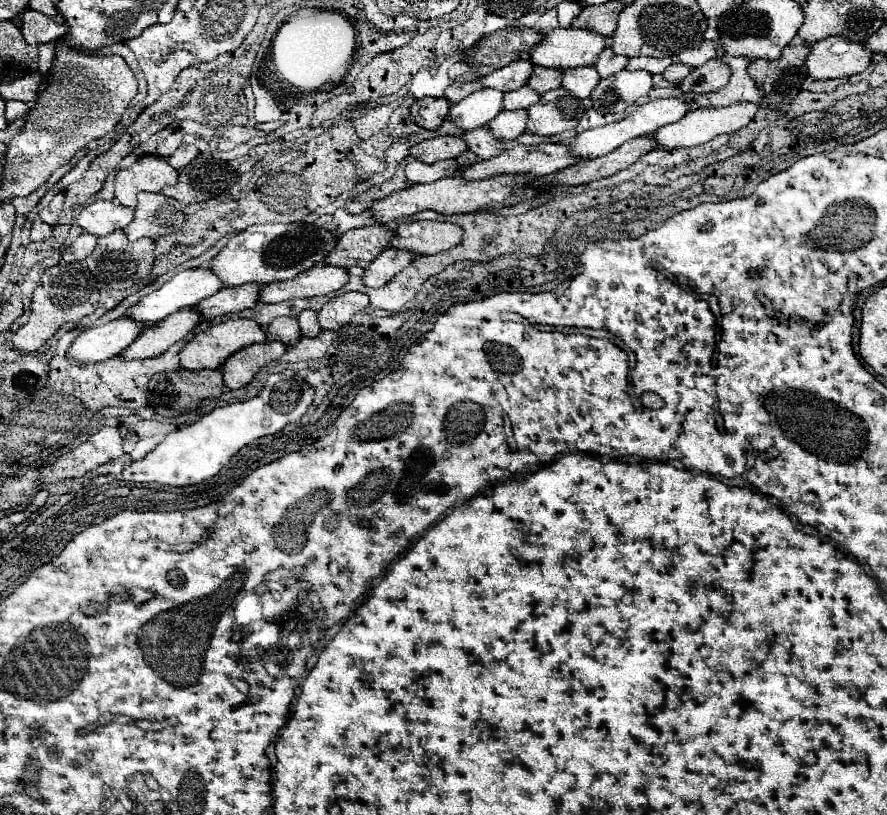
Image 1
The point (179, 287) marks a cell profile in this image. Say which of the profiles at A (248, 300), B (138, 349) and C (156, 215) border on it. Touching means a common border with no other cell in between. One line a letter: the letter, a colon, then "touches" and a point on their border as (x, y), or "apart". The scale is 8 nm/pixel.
A: touches (208, 296)
B: touches (167, 316)
C: apart

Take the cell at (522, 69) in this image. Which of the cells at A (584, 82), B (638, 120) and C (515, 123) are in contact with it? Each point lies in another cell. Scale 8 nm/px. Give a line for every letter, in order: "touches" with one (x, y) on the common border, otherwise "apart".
A: apart
B: apart
C: apart

